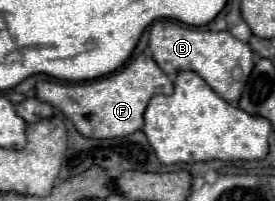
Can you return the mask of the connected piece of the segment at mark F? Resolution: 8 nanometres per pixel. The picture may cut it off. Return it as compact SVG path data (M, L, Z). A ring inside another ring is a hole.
M138 55L124 69L88 83L68 83L43 80L36 83L36 97L60 107L60 111L74 123L80 135L90 139L120 139L132 135L144 125L144 109L150 97L156 94L171 95L173 82L156 65L152 57Z

